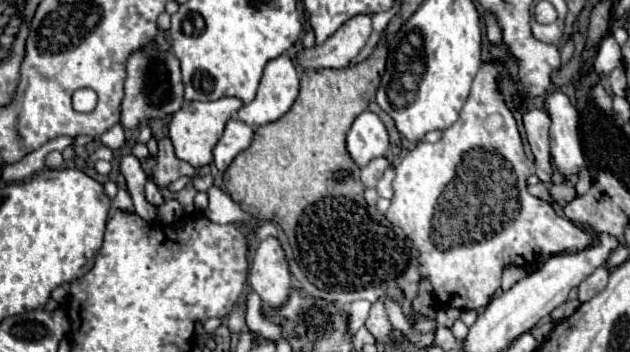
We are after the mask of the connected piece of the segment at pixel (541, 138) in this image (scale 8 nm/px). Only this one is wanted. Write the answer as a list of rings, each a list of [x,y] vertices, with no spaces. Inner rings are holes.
[[[532,110],[524,114],[524,128],[526,136],[534,154],[536,164],[536,176],[542,182],[550,182],[554,168],[550,164],[550,150],[548,150],[548,128],[550,128],[550,116],[544,110]]]

